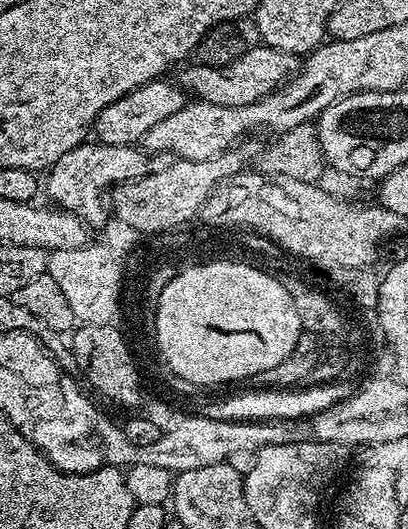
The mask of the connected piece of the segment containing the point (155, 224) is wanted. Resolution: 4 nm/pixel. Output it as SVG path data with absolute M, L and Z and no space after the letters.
M251 137L230 147L225 153L213 157L209 161L189 161L176 159L165 173L149 173L140 179L131 179L121 183L110 192L109 199L113 204L113 215L127 227L135 231L144 231L147 235L155 235L158 231L171 231L191 218L198 216L203 202L213 193L213 189L231 175L248 170L247 163L256 158L261 150L258 138Z

